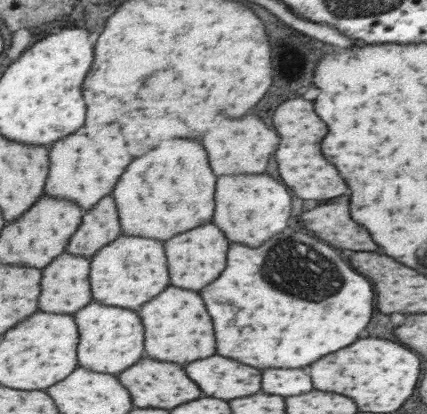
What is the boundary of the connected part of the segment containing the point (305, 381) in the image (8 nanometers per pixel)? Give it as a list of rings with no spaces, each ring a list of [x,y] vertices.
[[[264,369],[262,390],[272,395],[290,397],[312,391],[310,375],[304,369]]]

